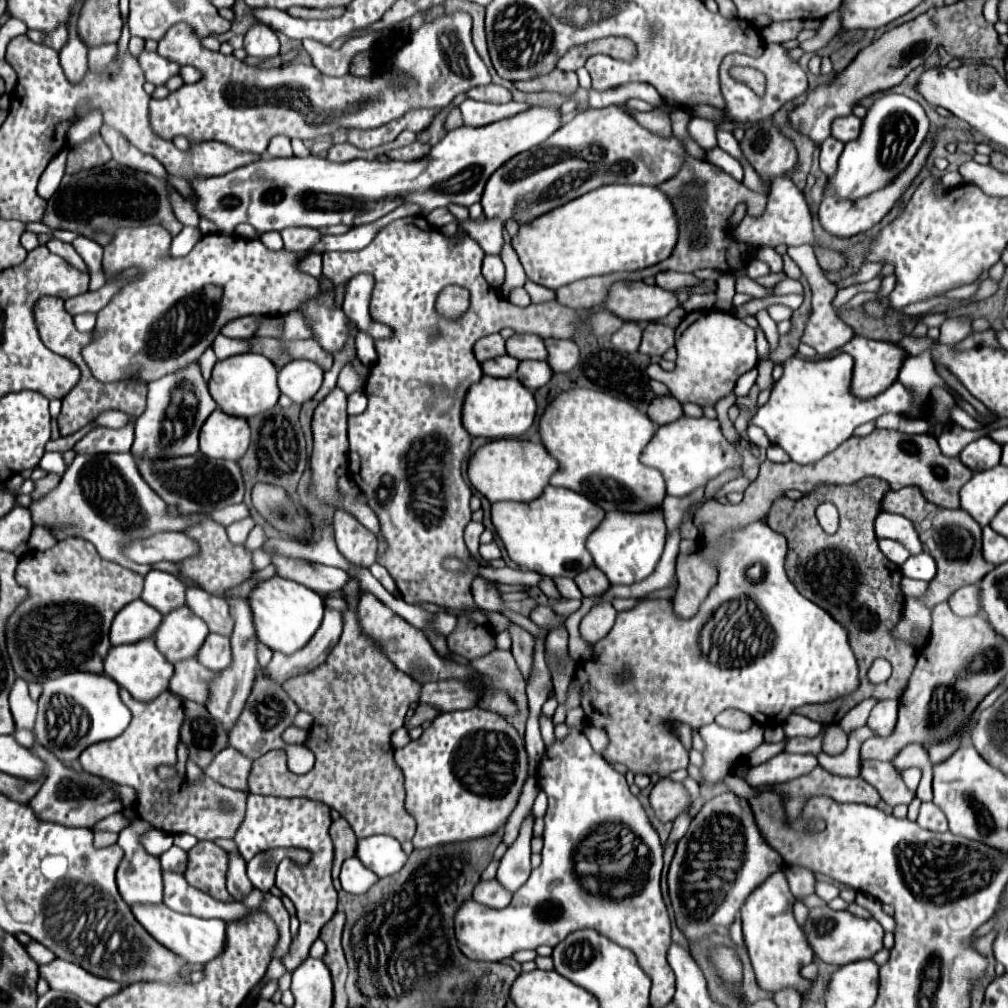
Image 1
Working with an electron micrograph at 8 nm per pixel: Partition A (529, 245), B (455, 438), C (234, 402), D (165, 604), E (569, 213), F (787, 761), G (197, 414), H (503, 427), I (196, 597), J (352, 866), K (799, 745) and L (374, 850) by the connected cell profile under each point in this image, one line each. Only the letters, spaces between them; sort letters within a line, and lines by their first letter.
A E
B
C
D
F
G
H
I
J
K
L

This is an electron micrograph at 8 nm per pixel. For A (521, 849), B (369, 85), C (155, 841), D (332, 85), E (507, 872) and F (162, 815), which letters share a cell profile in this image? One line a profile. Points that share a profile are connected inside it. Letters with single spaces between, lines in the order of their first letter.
A E
B D
C
F

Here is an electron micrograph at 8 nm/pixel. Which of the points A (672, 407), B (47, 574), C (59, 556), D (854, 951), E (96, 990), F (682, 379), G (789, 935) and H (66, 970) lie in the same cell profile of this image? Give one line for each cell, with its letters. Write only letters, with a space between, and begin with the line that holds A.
A
B C
D
E H
F
G

